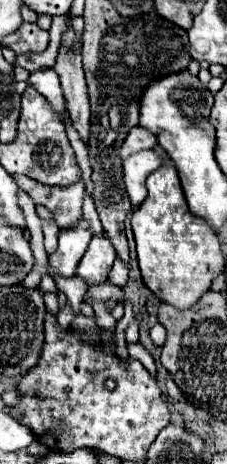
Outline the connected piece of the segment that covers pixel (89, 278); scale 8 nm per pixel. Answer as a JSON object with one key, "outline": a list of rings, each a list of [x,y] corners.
{"outline":[[[93,235],[79,267],[77,267],[77,275],[81,275],[89,285],[95,283],[103,283],[109,275],[109,269],[115,261],[117,253],[113,249],[113,245],[109,243],[109,239],[105,235]]]}

